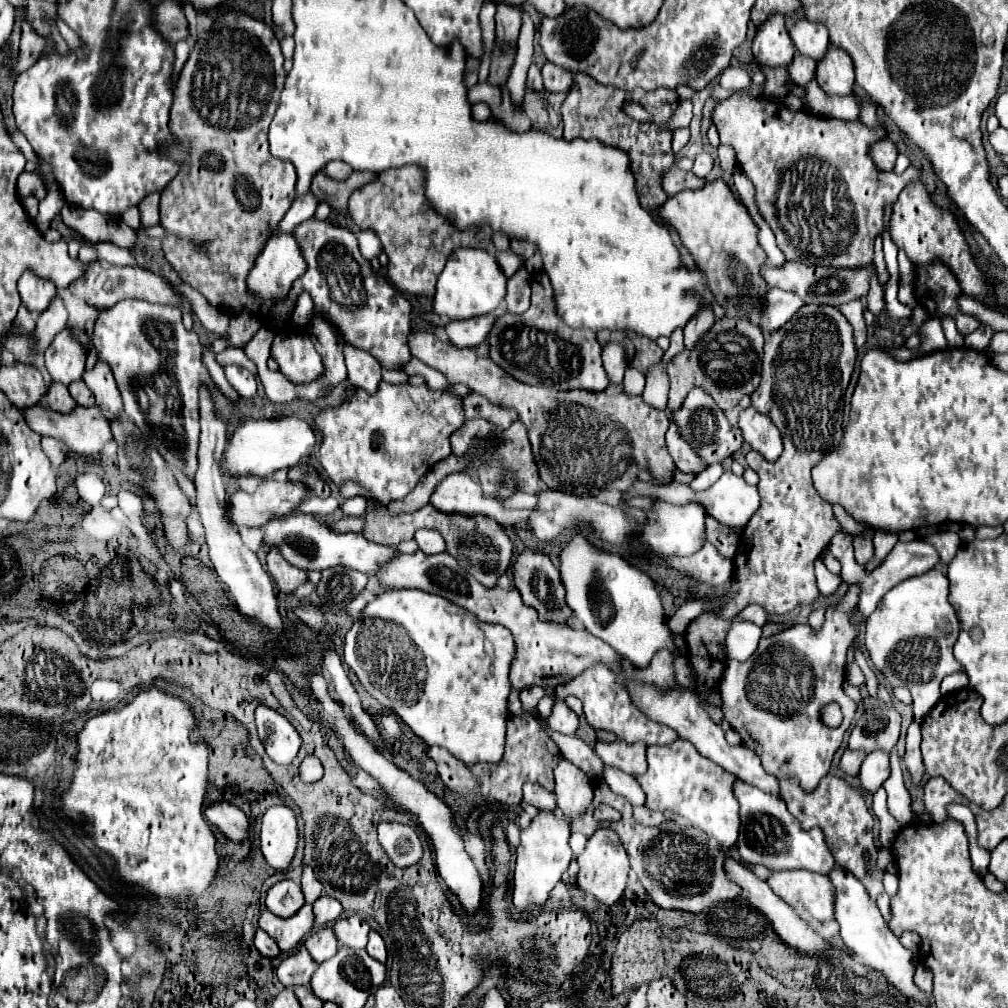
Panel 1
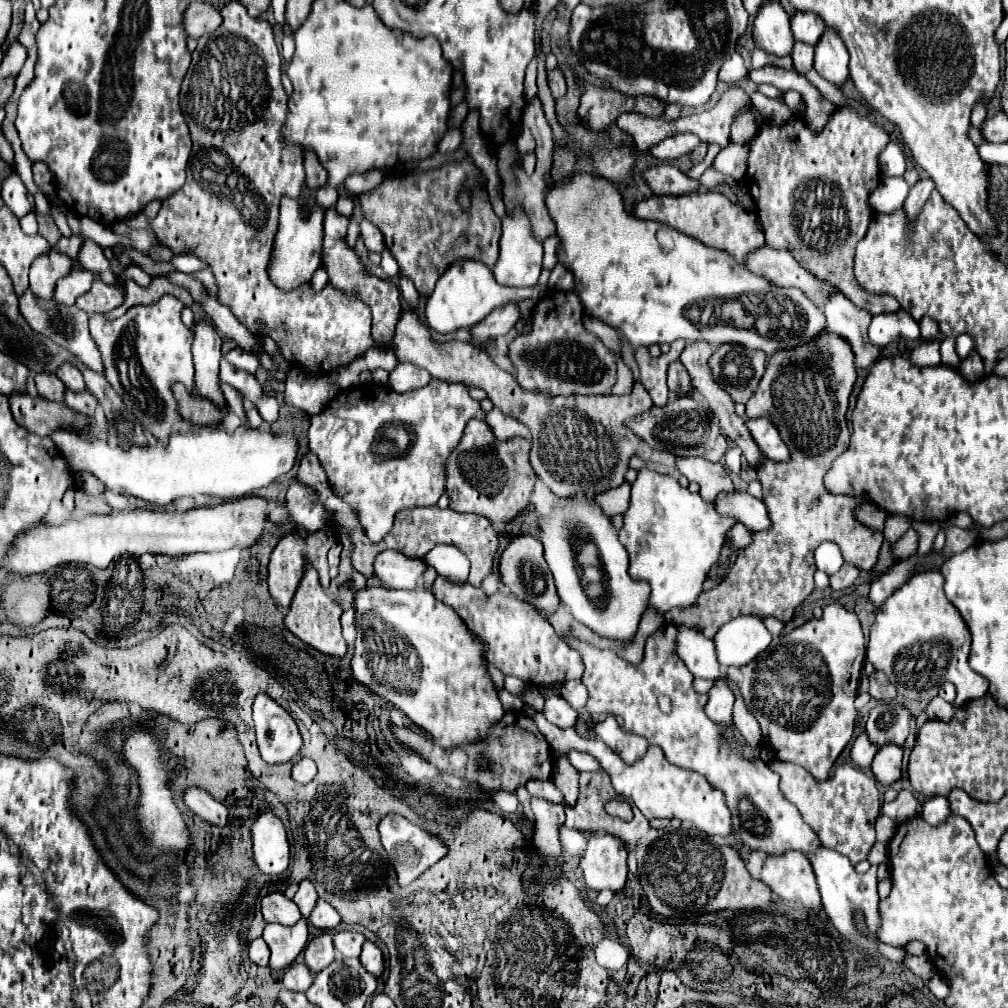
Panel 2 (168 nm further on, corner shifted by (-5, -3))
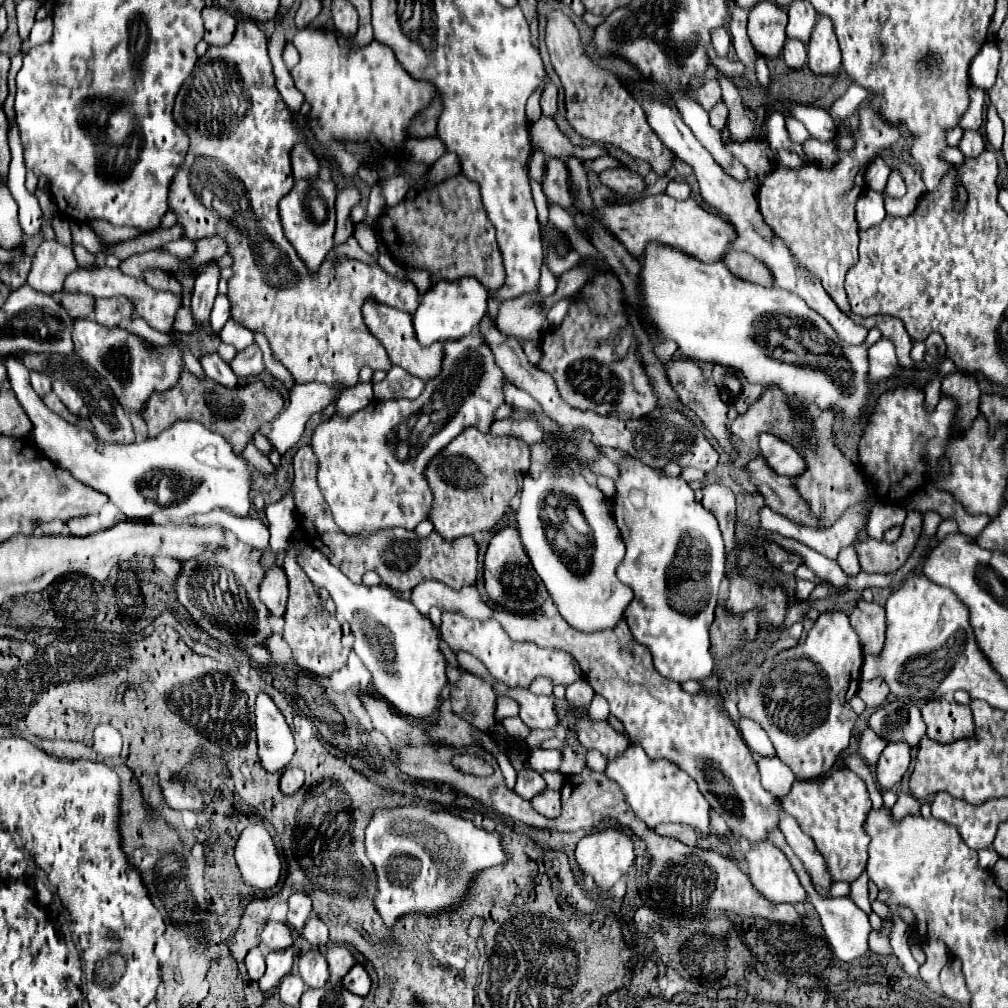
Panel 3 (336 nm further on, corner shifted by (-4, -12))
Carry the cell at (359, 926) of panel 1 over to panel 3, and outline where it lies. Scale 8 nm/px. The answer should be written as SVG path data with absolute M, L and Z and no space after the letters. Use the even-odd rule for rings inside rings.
M333 944L331 948L327 948L327 964L333 978L343 978L347 970L351 970L351 966L355 964L355 958L347 946Z

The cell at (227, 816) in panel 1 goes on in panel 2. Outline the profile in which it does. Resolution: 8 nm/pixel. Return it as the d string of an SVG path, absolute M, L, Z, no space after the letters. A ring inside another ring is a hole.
M188 787L184 791L184 805L194 811L198 817L206 819L212 825L226 825L228 823L228 809L216 801L212 795L208 795L204 789Z

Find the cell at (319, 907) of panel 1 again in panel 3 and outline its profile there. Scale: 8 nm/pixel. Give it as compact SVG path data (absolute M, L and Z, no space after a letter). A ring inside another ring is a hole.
M311 916L303 928L303 936L313 944L313 946L321 946L329 942L329 930L325 926L325 922L317 916Z

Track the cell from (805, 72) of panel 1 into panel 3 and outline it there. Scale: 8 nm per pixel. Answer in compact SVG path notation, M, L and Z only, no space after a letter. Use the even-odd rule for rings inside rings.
M787 40L783 46L783 60L789 68L801 70L807 64L807 48L803 46L803 42Z

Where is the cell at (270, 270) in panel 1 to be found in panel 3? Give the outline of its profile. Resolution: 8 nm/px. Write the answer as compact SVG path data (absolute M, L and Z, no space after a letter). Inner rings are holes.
M309 178L295 182L293 190L279 202L279 218L285 238L291 242L309 272L317 272L327 254L333 250L335 232L335 184L327 178Z

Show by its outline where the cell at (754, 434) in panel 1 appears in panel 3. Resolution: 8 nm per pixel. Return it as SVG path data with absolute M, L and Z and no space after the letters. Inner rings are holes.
M759 434L759 450L777 474L795 478L805 470L805 462L797 450L773 434Z

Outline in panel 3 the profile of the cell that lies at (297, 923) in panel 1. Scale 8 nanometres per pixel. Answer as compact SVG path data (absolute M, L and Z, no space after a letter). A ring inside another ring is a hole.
M293 946L283 948L283 950L271 950L267 954L267 972L259 978L259 988L261 990L273 990L279 986L281 978L287 976L293 968L295 952Z

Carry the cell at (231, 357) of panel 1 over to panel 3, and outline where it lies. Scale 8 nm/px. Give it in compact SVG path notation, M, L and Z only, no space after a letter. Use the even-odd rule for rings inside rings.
M257 344L249 346L243 352L237 352L237 356L231 362L231 370L239 376L239 378L251 378L257 376L265 370L263 366L263 358L261 358L261 350Z

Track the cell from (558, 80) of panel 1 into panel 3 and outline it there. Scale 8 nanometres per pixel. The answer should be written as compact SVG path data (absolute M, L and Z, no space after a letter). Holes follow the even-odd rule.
M553 82L547 84L547 88L541 96L541 110L545 116L555 116L555 112L557 112L557 86Z

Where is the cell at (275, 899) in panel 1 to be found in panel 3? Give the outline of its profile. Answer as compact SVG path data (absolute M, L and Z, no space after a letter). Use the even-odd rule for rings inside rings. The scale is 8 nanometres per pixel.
M269 920L261 932L263 942L269 946L269 950L281 950L293 944L291 928L285 922L273 922Z

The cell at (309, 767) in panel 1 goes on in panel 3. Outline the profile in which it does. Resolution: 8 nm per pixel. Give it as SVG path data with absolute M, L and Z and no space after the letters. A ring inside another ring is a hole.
M287 768L281 776L281 790L285 794L295 794L305 782L305 774L299 768Z

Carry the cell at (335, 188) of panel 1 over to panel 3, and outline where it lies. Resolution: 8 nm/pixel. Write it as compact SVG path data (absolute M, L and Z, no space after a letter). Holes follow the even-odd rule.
M297 144L291 150L291 160L293 160L291 164L293 164L295 180L307 180L307 178L319 176L319 170L321 170L319 158L305 144Z

